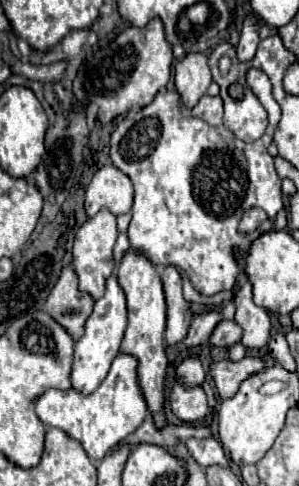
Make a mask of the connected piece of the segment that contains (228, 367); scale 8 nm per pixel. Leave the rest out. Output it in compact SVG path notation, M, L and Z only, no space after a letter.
M244 357L238 363L232 361L218 361L210 365L210 375L216 383L216 389L220 393L222 399L230 399L234 397L234 393L238 391L240 383L244 379L248 379L250 375L258 373L264 367L264 363L258 357Z

